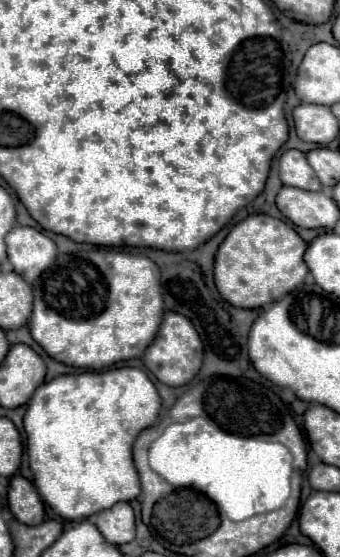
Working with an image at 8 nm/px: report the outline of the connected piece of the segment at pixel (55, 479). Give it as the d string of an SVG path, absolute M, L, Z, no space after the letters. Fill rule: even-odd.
M136 367L64 374L40 384L23 424L28 460L42 500L62 518L82 520L114 506L114 502L138 498L140 480L132 462L132 444L144 428L156 422L158 412L158 390Z

